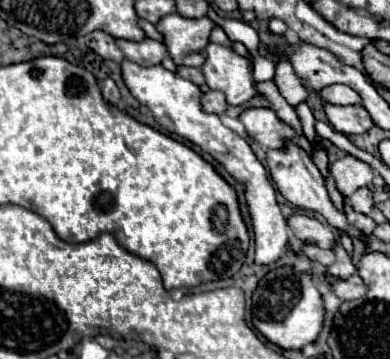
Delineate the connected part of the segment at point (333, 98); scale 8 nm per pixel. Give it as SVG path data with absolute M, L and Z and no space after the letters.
M345 85L323 87L319 91L319 95L321 95L321 99L325 99L331 105L357 105L357 103L361 103L361 97L351 87L345 87Z

